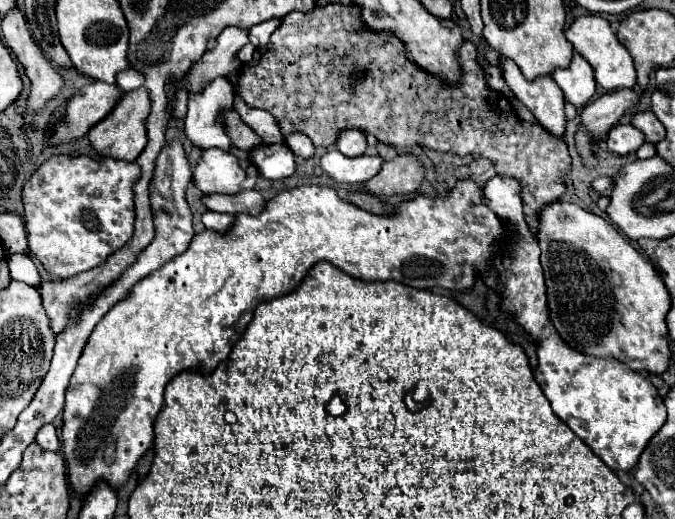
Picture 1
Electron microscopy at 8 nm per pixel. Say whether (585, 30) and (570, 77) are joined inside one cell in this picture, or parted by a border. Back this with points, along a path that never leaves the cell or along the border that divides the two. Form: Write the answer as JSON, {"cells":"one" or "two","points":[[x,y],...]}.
{"cells":"two","points":[[575,52],[580,53],[590,63],[591,68],[594,70],[597,84]]}

